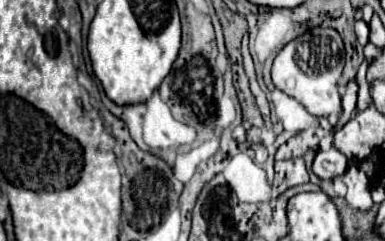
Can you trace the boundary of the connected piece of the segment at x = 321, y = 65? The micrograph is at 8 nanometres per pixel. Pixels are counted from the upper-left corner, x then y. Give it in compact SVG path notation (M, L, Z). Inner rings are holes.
M314 27L290 41L274 59L272 81L286 95L300 101L308 113L316 117L330 117L342 113L342 99L338 93L338 79L344 69L344 49L340 35L334 29Z

